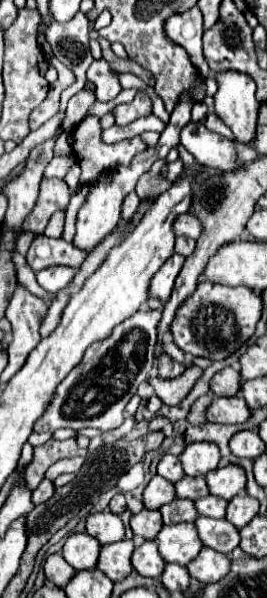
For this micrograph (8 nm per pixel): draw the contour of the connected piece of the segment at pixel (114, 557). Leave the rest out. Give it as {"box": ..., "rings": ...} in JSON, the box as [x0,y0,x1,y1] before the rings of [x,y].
{"box":[97,540,135,582],"rings":[[[121,540],[121,542],[103,546],[97,568],[113,582],[127,578],[133,572],[133,566],[131,566],[133,548],[135,548],[135,544],[131,540]]]}

